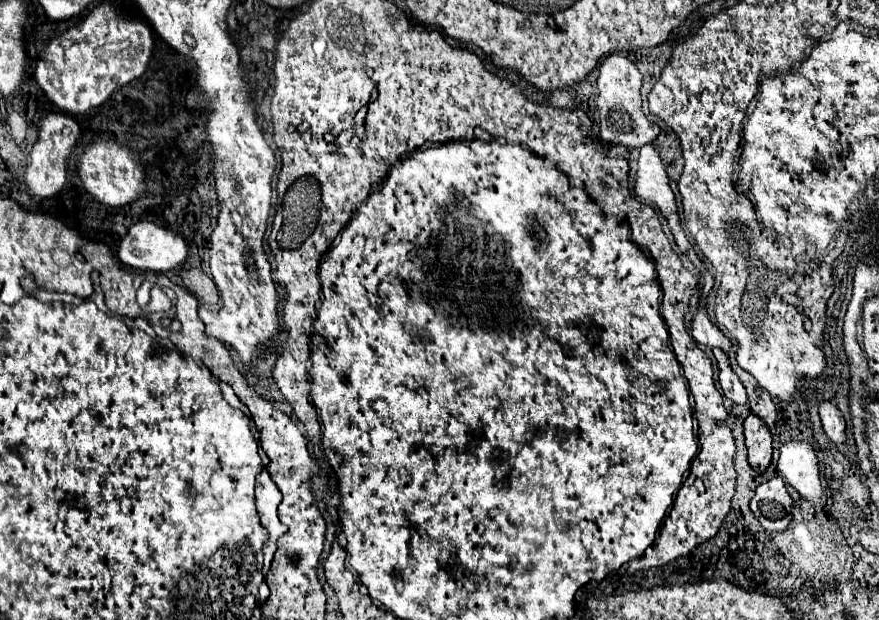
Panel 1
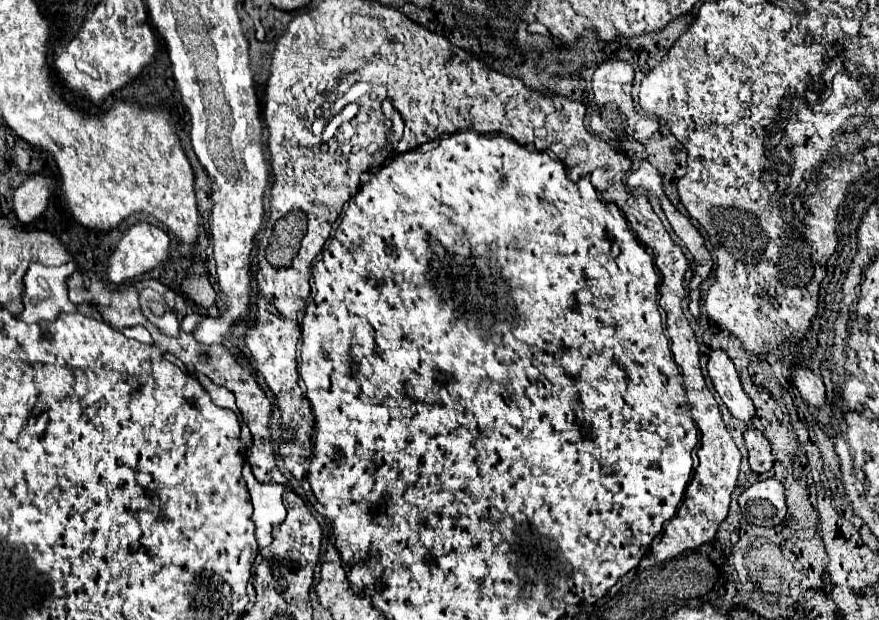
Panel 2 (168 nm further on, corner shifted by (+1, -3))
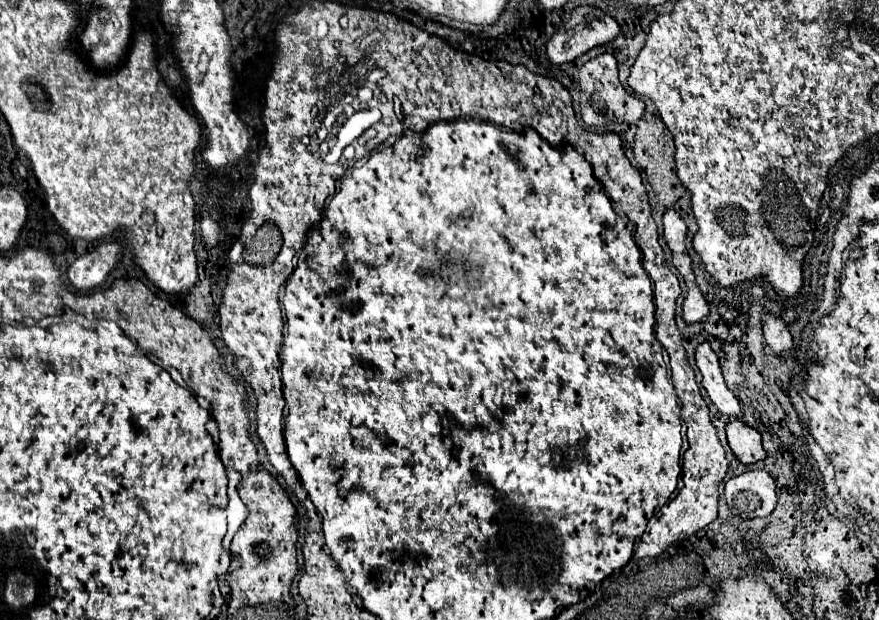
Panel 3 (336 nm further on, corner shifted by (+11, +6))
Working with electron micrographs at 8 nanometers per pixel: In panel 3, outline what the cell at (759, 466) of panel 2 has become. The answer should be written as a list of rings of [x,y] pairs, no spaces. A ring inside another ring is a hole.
[[[731,419],[725,425],[725,431],[727,431],[727,443],[741,463],[751,465],[765,459],[761,435],[753,427],[745,425],[741,419]]]

